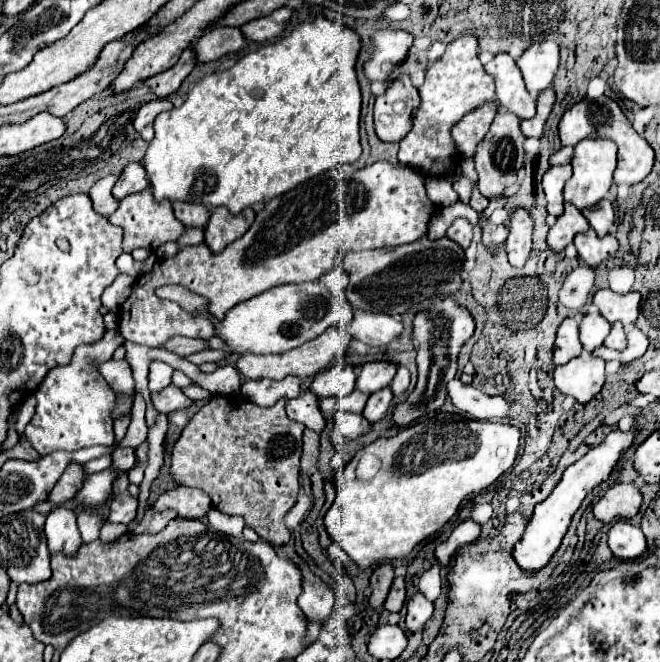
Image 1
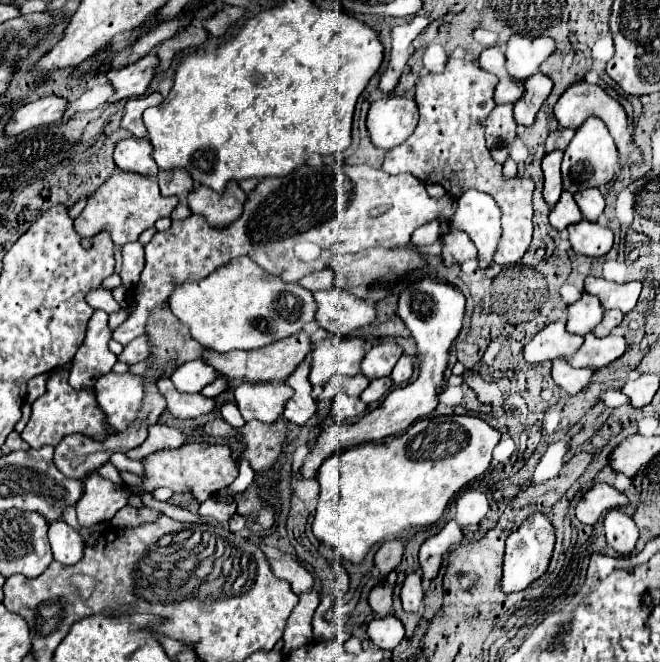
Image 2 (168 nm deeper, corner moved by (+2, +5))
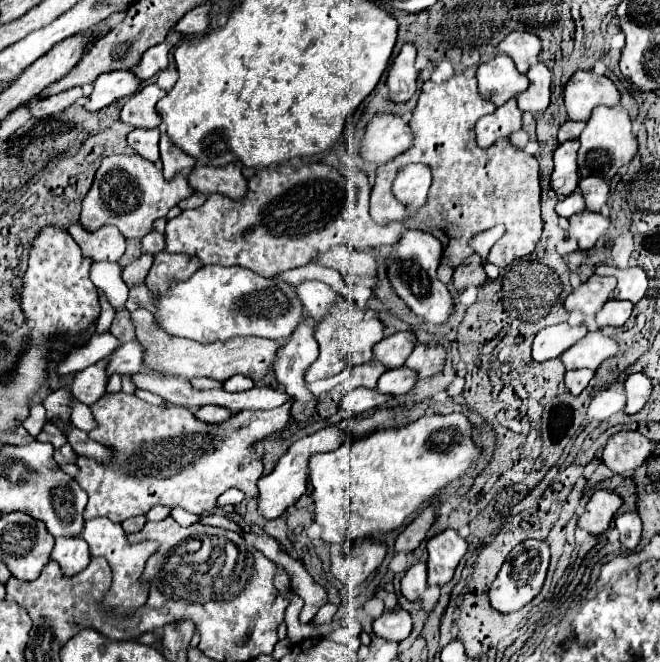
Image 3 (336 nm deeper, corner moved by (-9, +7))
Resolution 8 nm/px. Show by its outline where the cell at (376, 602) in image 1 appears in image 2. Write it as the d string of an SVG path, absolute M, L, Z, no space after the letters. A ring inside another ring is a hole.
M392 539L378 549L376 567L380 567L382 577L386 577L394 567L400 565L402 555L404 555L404 539Z

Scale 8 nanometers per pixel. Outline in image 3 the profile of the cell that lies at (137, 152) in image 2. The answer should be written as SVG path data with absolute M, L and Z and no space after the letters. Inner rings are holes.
M133 129L127 135L127 143L143 159L157 163L161 159L159 157L159 135L161 135L159 129L151 129L151 131L149 129Z

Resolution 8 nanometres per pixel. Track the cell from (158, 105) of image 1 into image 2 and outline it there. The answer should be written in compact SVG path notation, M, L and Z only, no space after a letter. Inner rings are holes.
M146 93L146 95L140 95L136 99L128 99L124 105L124 117L122 117L120 127L128 129L134 137L146 137L142 113L144 113L144 109L160 105L162 101L164 101L164 97L160 93Z

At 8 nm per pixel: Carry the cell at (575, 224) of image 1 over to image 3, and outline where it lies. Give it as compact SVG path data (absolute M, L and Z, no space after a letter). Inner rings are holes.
M575 191L569 197L565 197L563 201L559 201L557 207L555 207L555 211L557 211L559 217L569 219L571 215L577 215L577 213L585 211L585 199L583 199L583 195L579 191Z

